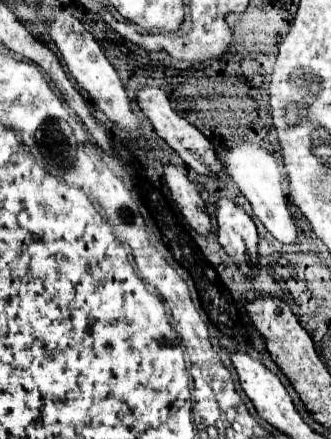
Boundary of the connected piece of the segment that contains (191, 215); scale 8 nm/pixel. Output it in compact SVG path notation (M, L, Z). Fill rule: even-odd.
M164 165L164 179L172 193L172 199L180 207L182 215L190 223L192 229L196 229L202 235L210 233L210 217L204 211L204 201L198 193L196 183L188 177L188 169L184 165Z

